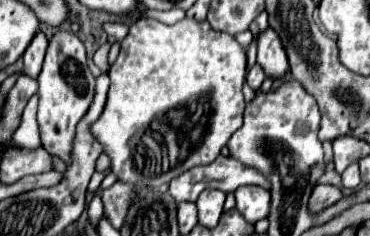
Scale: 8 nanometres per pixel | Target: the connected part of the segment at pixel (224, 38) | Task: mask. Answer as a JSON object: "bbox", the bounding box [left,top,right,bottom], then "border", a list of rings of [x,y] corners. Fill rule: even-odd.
{"bbox":[90,18,246,188],"border":[[[140,18],[120,42],[120,54],[108,74],[112,80],[108,102],[100,120],[94,122],[90,130],[96,140],[102,142],[104,152],[112,160],[112,172],[124,184],[158,188],[192,166],[212,164],[220,156],[222,146],[226,146],[230,136],[242,126],[246,108],[242,94],[246,80],[246,50],[234,36],[214,30],[208,22],[184,18],[168,26],[154,18]],[[192,102],[204,106],[202,112],[198,112],[198,126],[202,126],[200,142],[166,172],[160,170],[162,164],[146,162],[136,148],[152,120]]]}

